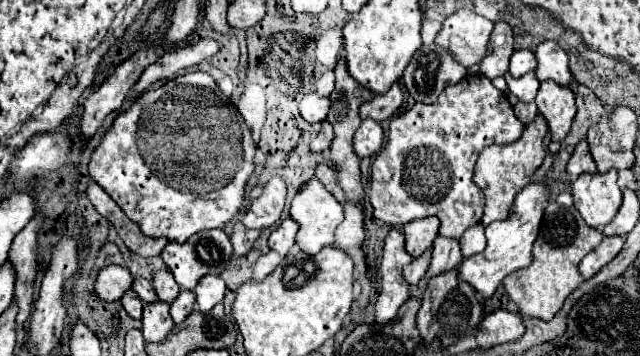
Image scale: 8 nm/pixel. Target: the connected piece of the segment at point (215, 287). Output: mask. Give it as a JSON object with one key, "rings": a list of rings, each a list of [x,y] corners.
{"rings":[[[206,274],[204,278],[200,278],[200,282],[194,288],[196,292],[196,304],[200,312],[208,312],[214,304],[222,302],[224,292],[226,292],[226,284],[222,278],[218,278],[216,274]]]}

